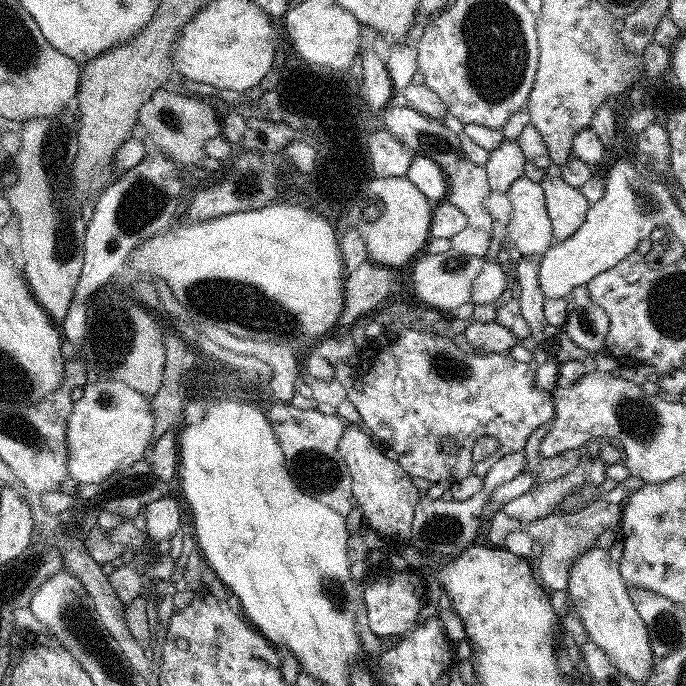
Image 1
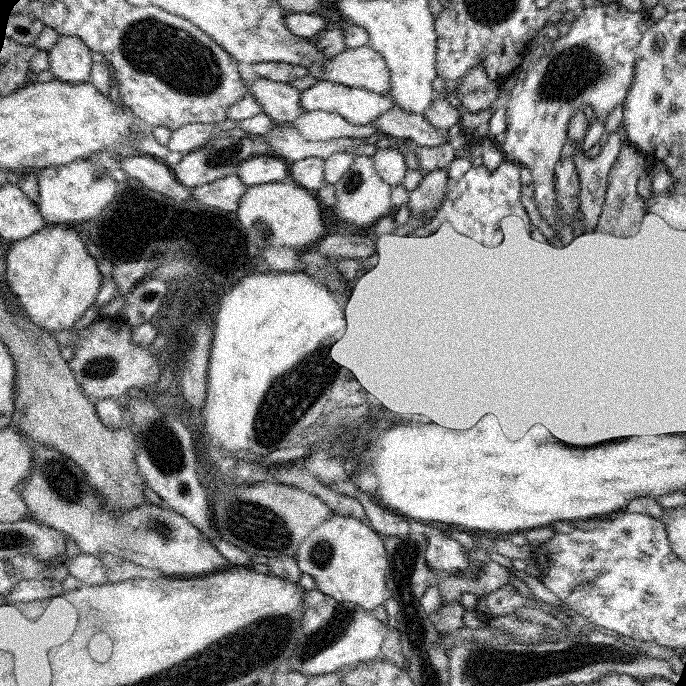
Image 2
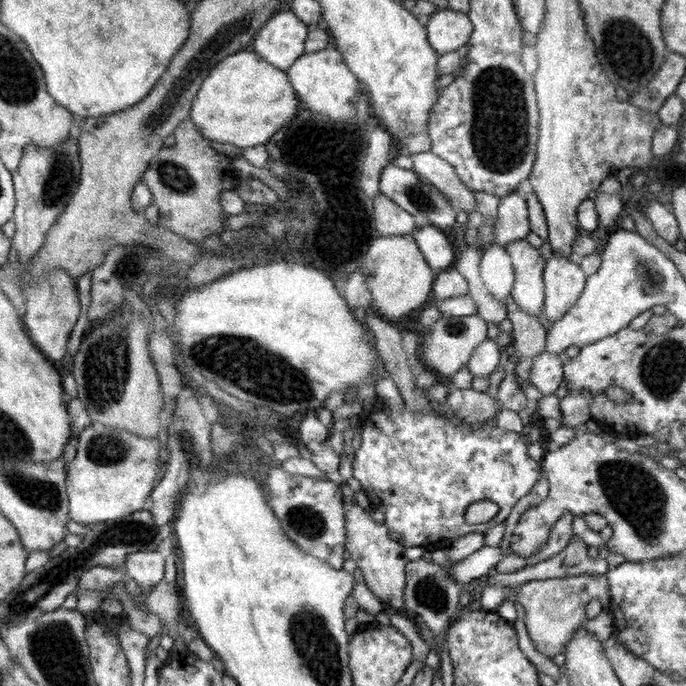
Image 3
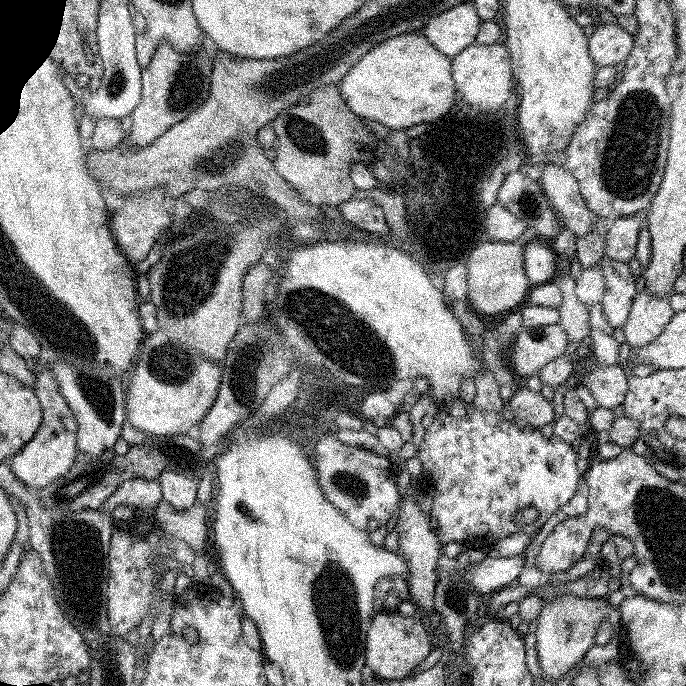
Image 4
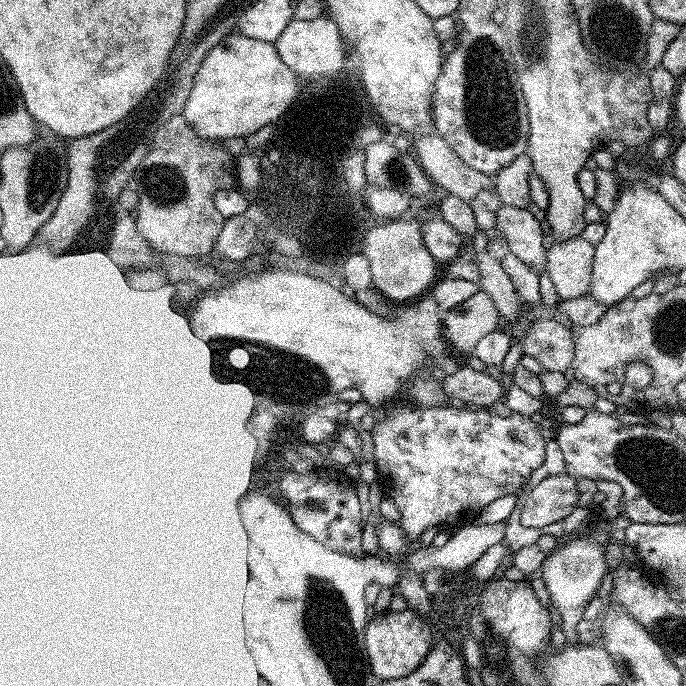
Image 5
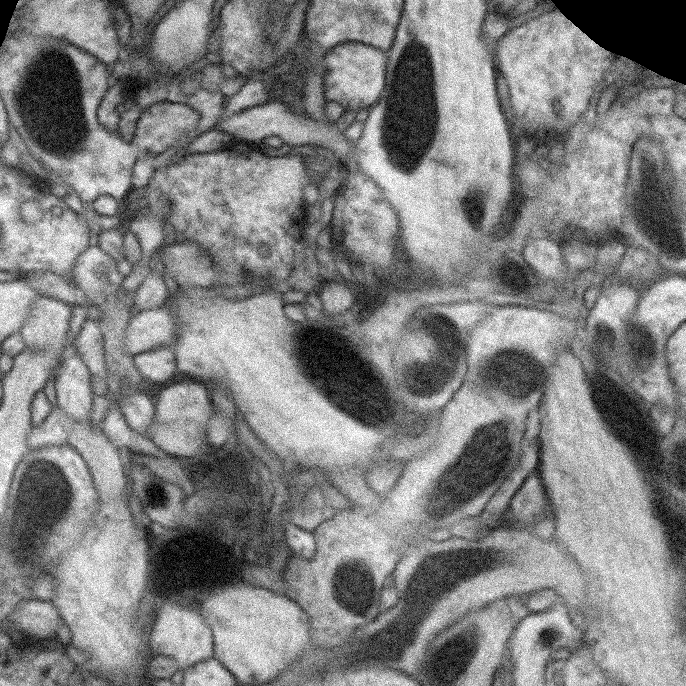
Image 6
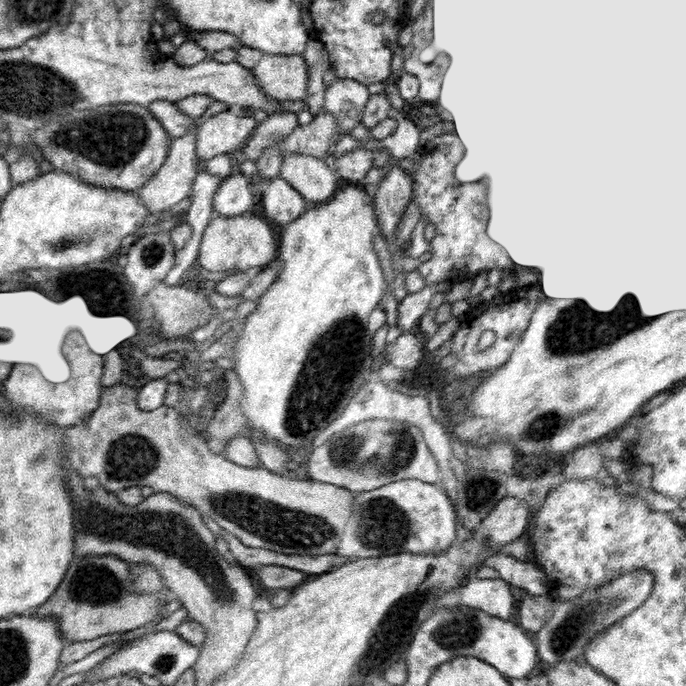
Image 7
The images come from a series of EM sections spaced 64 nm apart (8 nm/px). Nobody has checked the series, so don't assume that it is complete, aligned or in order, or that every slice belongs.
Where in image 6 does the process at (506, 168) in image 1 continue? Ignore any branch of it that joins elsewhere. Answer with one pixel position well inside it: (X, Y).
(54, 429)

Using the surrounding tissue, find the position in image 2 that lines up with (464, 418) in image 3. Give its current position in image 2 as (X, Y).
(434, 210)

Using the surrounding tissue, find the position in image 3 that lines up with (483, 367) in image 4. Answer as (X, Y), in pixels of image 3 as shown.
(406, 374)

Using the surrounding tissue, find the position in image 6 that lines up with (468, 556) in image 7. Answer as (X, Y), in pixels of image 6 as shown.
(568, 308)

